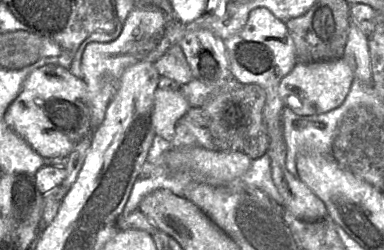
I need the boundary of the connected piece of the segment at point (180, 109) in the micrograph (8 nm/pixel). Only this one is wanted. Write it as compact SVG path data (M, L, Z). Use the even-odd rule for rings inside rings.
M157 89L152 111L152 124L156 135L172 140L176 124L184 117L189 107L180 90Z

